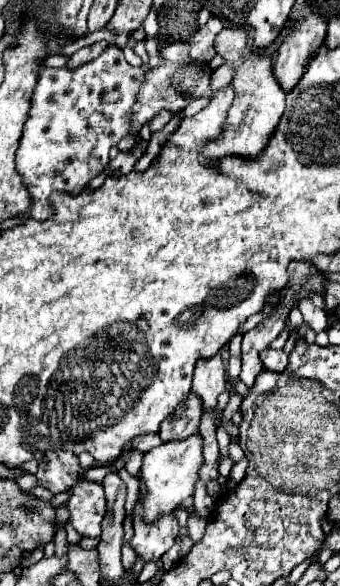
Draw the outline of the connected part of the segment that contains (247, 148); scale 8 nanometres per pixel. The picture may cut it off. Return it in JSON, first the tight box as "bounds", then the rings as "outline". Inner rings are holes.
{"bounds":[202,28,286,160],"outline":[[[224,28],[214,40],[214,50],[216,50],[216,54],[220,54],[224,58],[226,64],[234,66],[234,76],[230,80],[230,84],[234,88],[234,102],[226,114],[224,130],[218,134],[216,140],[208,142],[202,148],[202,156],[206,160],[210,160],[210,158],[222,160],[226,156],[254,160],[268,146],[270,134],[274,134],[274,130],[284,114],[284,108],[286,108],[284,92],[278,86],[278,80],[274,78],[272,60],[266,56],[258,56],[250,50],[246,30]]]}

